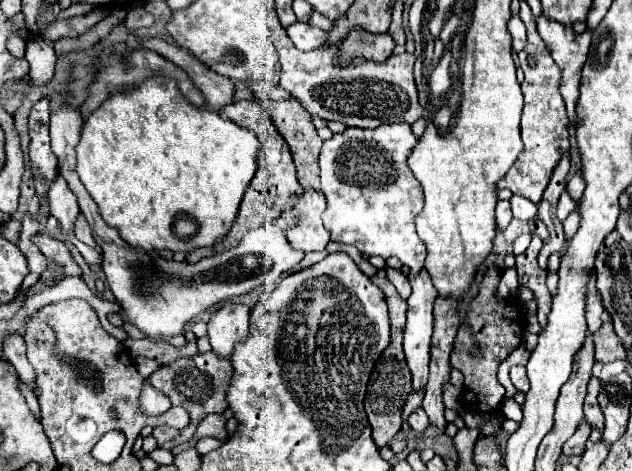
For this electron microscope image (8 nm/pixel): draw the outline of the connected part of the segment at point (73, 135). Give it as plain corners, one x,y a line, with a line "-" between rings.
67,101
51,113
51,151
59,159
59,173
73,189
81,213
93,229
93,237
103,253
103,271
107,275
109,287
115,295
115,301
125,311
125,319
133,323
141,333
151,341
167,341
169,337
181,335
185,325
193,321
201,311
211,309
213,305
249,293
251,289
263,285
265,281
277,281
285,271
293,269
301,259
303,251
293,249
283,231
277,225
263,225
247,231
239,245
217,253
213,257
201,259
199,263
165,259
157,251
143,251
131,247
121,239
117,229
109,227
97,203
91,199
79,175
75,173
75,145
79,143
79,131
83,127
83,117
79,107
71,107

